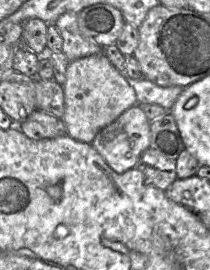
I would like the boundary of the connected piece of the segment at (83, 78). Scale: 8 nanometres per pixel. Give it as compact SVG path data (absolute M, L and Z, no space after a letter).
M103 53L70 62L62 87L65 111L61 119L67 128L67 135L84 143L91 143L101 129L137 103L136 93L126 76Z

